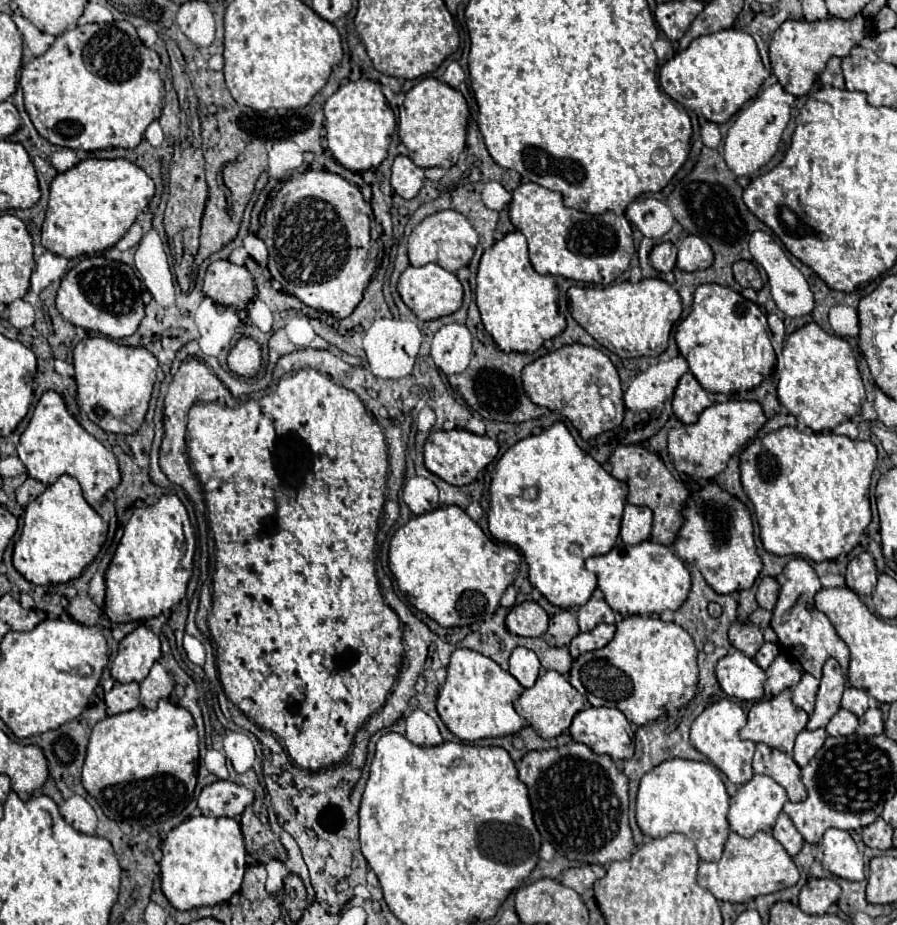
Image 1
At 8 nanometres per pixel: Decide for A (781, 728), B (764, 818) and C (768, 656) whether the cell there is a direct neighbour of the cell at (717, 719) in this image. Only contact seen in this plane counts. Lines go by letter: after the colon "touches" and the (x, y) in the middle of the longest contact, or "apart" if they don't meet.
A: touches (748, 739)
B: touches (748, 780)
C: apart

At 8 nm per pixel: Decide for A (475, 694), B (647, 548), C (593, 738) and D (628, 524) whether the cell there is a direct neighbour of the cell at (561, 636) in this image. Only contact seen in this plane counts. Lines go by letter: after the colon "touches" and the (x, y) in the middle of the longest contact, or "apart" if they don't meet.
A: apart
B: apart
C: apart
D: apart

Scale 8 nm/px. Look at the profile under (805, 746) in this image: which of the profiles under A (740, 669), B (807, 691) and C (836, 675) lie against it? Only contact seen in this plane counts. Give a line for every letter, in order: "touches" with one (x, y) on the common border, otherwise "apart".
A: apart
B: apart
C: touches (815, 729)

